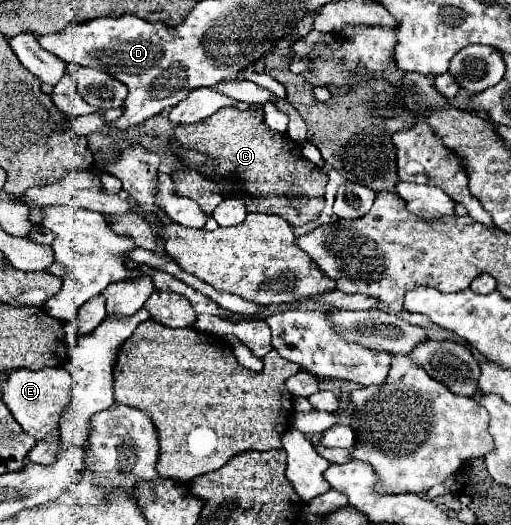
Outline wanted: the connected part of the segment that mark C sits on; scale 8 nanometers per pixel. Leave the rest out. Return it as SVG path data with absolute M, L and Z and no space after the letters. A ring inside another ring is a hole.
M222 107L198 123L176 125L170 149L188 169L202 173L206 179L216 183L224 199L242 199L248 213L280 215L296 227L314 221L324 207L324 187L328 177L302 155L302 147L298 147L298 143L266 125L262 107ZM180 149L200 151L214 163L196 165L184 159Z

